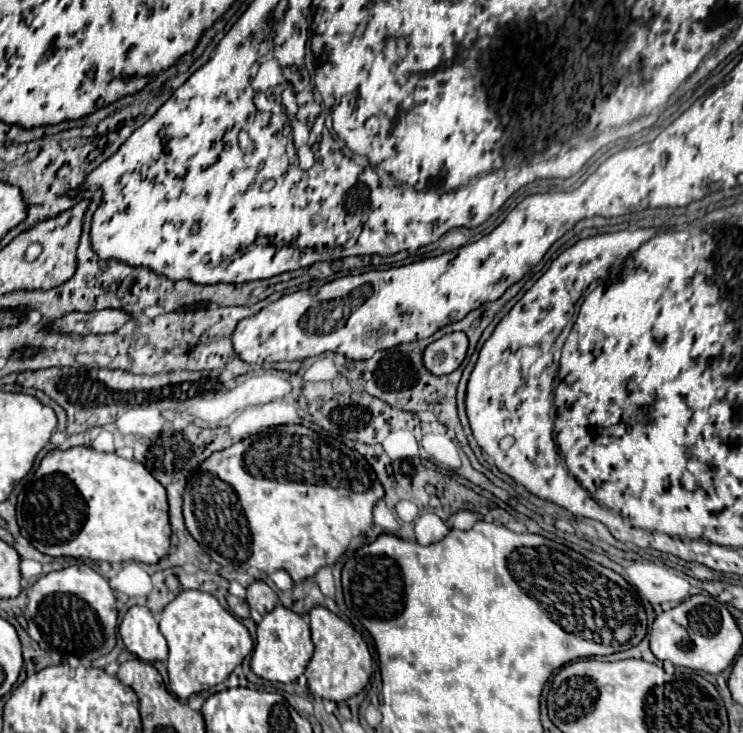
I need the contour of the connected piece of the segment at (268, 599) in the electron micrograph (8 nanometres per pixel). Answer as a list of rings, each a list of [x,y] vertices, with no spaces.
[[[254,581],[246,589],[246,601],[260,615],[266,615],[266,613],[270,613],[276,607],[278,597],[276,597],[276,593],[264,581]]]

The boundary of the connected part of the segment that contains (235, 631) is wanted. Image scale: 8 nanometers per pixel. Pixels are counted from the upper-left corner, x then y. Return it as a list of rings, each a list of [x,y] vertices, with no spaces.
[[[182,591],[174,601],[170,601],[162,611],[160,631],[170,649],[170,689],[182,701],[222,683],[254,647],[248,629],[204,591]]]

